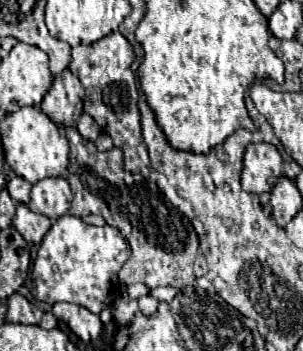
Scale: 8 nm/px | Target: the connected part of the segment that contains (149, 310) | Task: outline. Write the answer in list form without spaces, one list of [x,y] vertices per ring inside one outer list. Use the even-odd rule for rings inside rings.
[[[144,295],[144,297],[140,297],[138,303],[140,303],[140,311],[142,311],[144,315],[154,315],[156,309],[158,309],[158,301],[156,301],[152,295]]]

